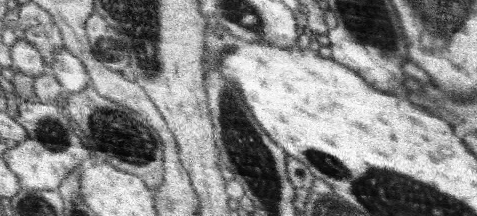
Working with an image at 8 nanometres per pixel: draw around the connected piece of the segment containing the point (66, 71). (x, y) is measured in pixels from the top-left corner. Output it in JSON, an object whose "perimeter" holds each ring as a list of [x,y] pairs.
{"perimeter":[[[66,45],[58,53],[55,61],[52,72],[56,74],[64,87],[72,93],[83,91],[91,84],[91,74],[86,63]]]}

